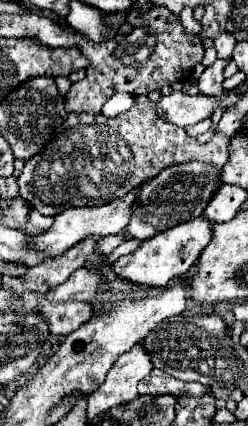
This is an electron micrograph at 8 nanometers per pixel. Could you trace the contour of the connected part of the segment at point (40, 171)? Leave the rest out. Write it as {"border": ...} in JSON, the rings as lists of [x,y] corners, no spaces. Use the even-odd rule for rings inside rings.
{"border":[[[139,101],[139,103],[133,103],[129,111],[119,113],[117,117],[111,117],[111,119],[103,115],[93,117],[89,113],[67,113],[67,119],[57,129],[51,143],[41,153],[25,161],[25,169],[17,179],[21,197],[25,197],[25,201],[29,201],[29,205],[37,209],[41,215],[55,217],[63,209],[73,209],[83,205],[97,207],[113,201],[115,197],[123,197],[131,189],[141,185],[145,179],[155,177],[161,169],[175,163],[197,159],[197,161],[209,161],[217,167],[223,167],[229,161],[231,137],[213,137],[209,143],[199,145],[193,137],[185,133],[185,129],[161,121],[153,113],[153,105],[155,105],[153,101]]]}

